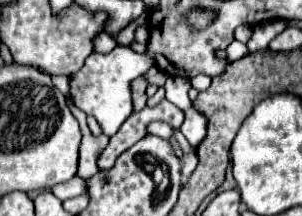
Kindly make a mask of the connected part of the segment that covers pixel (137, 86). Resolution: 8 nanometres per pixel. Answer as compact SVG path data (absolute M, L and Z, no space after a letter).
M137 78L131 82L131 98L133 98L133 110L143 110L147 102L147 82L145 78Z

